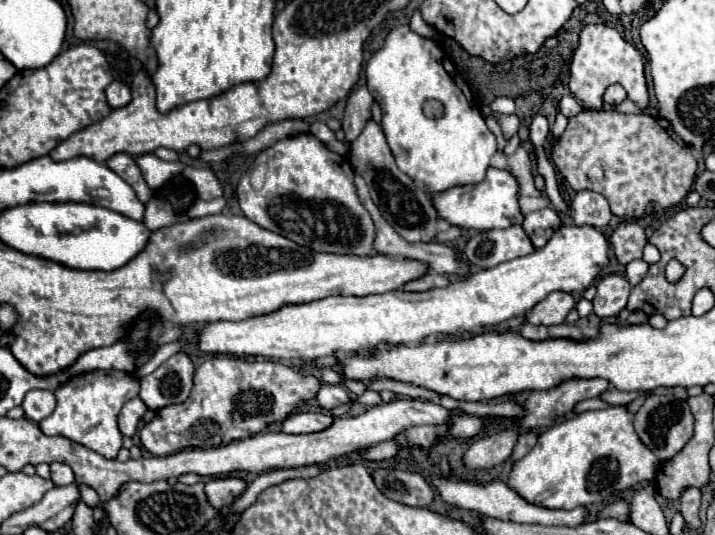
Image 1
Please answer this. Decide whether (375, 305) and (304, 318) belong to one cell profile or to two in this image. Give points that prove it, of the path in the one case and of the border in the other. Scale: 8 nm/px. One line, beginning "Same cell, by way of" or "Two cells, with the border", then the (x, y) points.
Same cell, by way of (343, 313)

